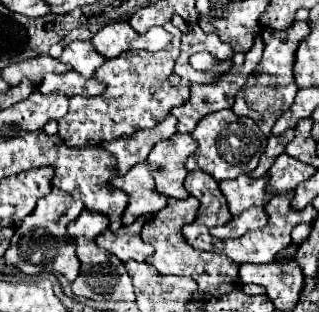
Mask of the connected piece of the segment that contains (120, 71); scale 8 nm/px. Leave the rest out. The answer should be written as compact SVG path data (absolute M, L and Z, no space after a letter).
M172 24L164 29L174 35L172 42L157 52L126 52L118 58L106 60L94 74L98 82L106 84L104 94L96 98L70 98L70 110L58 120L58 136L72 148L86 148L92 144L130 136L142 128L154 128L172 108L182 106L190 98L190 84L170 86L168 77L174 72L174 64L180 54L182 32Z

